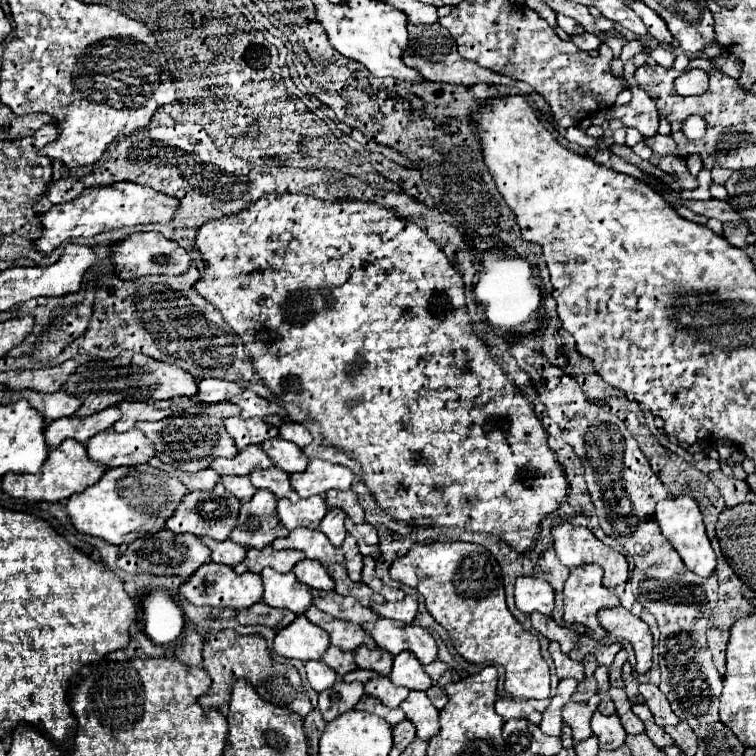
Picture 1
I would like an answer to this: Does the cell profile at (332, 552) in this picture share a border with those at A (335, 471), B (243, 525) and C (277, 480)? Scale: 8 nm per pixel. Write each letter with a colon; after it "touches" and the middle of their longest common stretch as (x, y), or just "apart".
A: apart
B: touches (280, 537)
C: apart

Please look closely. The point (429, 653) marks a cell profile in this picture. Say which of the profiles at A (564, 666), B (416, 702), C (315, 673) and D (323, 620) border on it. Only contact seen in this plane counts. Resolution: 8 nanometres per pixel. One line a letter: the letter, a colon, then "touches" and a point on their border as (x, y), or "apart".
A: apart
B: apart
C: apart
D: touches (369, 634)

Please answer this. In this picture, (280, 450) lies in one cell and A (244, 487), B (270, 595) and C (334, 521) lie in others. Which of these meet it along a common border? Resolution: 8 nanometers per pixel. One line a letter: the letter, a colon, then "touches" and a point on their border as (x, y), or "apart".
A: apart
B: apart
C: apart

